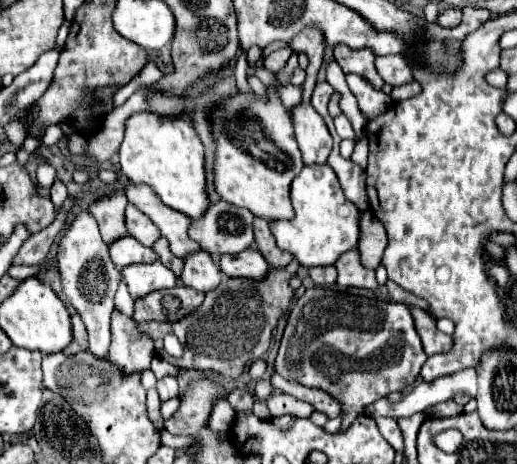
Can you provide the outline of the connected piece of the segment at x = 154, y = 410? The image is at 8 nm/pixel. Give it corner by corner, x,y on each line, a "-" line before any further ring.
150,389
148,391
148,415
150,415
150,421
154,423
154,427
158,431
162,431
162,415
160,415
160,399
158,399
158,393
156,389

